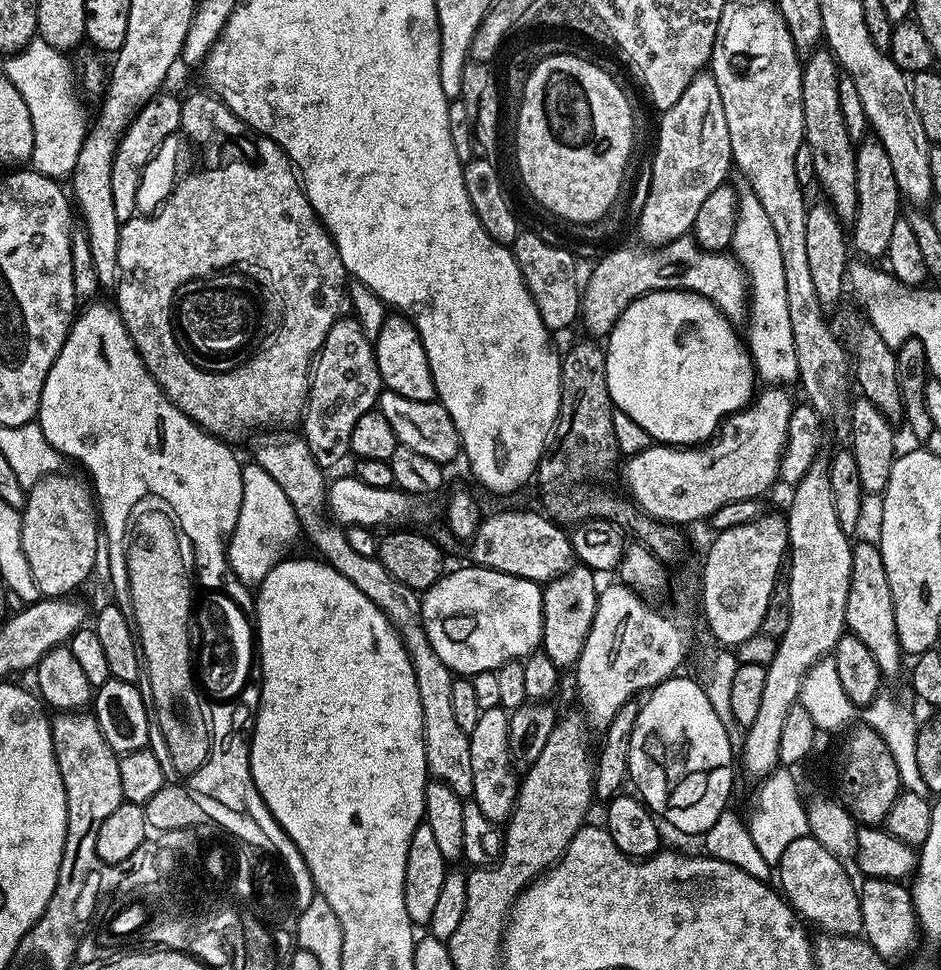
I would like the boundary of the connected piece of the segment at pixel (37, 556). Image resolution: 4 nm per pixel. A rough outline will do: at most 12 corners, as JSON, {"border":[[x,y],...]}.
{"border":[[45,476],[22,509],[22,550],[44,598],[93,579],[93,493]]}

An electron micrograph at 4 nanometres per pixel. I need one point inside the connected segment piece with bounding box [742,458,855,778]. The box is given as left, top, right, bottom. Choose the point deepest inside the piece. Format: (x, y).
(821, 557)

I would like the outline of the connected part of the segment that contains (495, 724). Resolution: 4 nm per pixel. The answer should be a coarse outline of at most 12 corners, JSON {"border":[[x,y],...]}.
{"border":[[481,711],[470,740],[474,803],[497,826],[511,820],[518,772],[509,713]]}

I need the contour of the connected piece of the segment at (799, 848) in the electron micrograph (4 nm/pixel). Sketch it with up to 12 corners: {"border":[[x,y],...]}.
{"border":[[809,835],[778,865],[796,915],[830,935],[864,931],[860,893]]}

